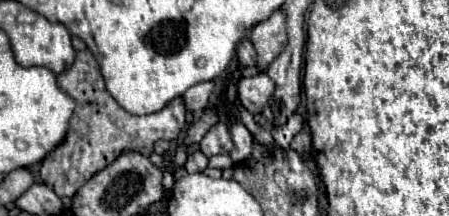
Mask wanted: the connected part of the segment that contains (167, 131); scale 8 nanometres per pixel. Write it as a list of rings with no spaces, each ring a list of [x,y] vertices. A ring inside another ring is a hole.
[[[79,51],[75,55],[75,63],[69,67],[69,71],[57,77],[57,83],[59,89],[71,95],[75,101],[75,111],[71,115],[65,141],[59,143],[59,147],[55,147],[55,151],[51,151],[51,155],[41,161],[41,179],[59,197],[73,197],[85,181],[113,163],[123,151],[139,151],[141,155],[151,155],[155,141],[177,139],[185,127],[187,109],[183,97],[175,99],[175,103],[167,103],[163,111],[143,117],[131,115],[119,107],[119,103],[105,89],[101,69],[89,51]]]

